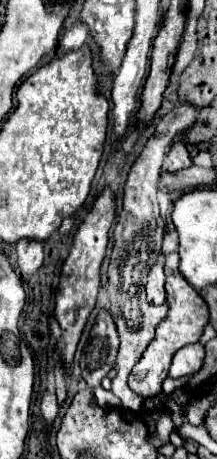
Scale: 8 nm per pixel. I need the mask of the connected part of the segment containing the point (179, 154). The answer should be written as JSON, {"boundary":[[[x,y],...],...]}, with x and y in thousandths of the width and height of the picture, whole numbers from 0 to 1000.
{"boundary":[[[811,305],[793,318],[783,318],[783,331],[765,340],[765,353],[756,353],[756,366],[774,375],[820,375],[839,366],[866,366],[885,357],[876,340],[866,340],[866,327],[848,318],[839,305]]]}

